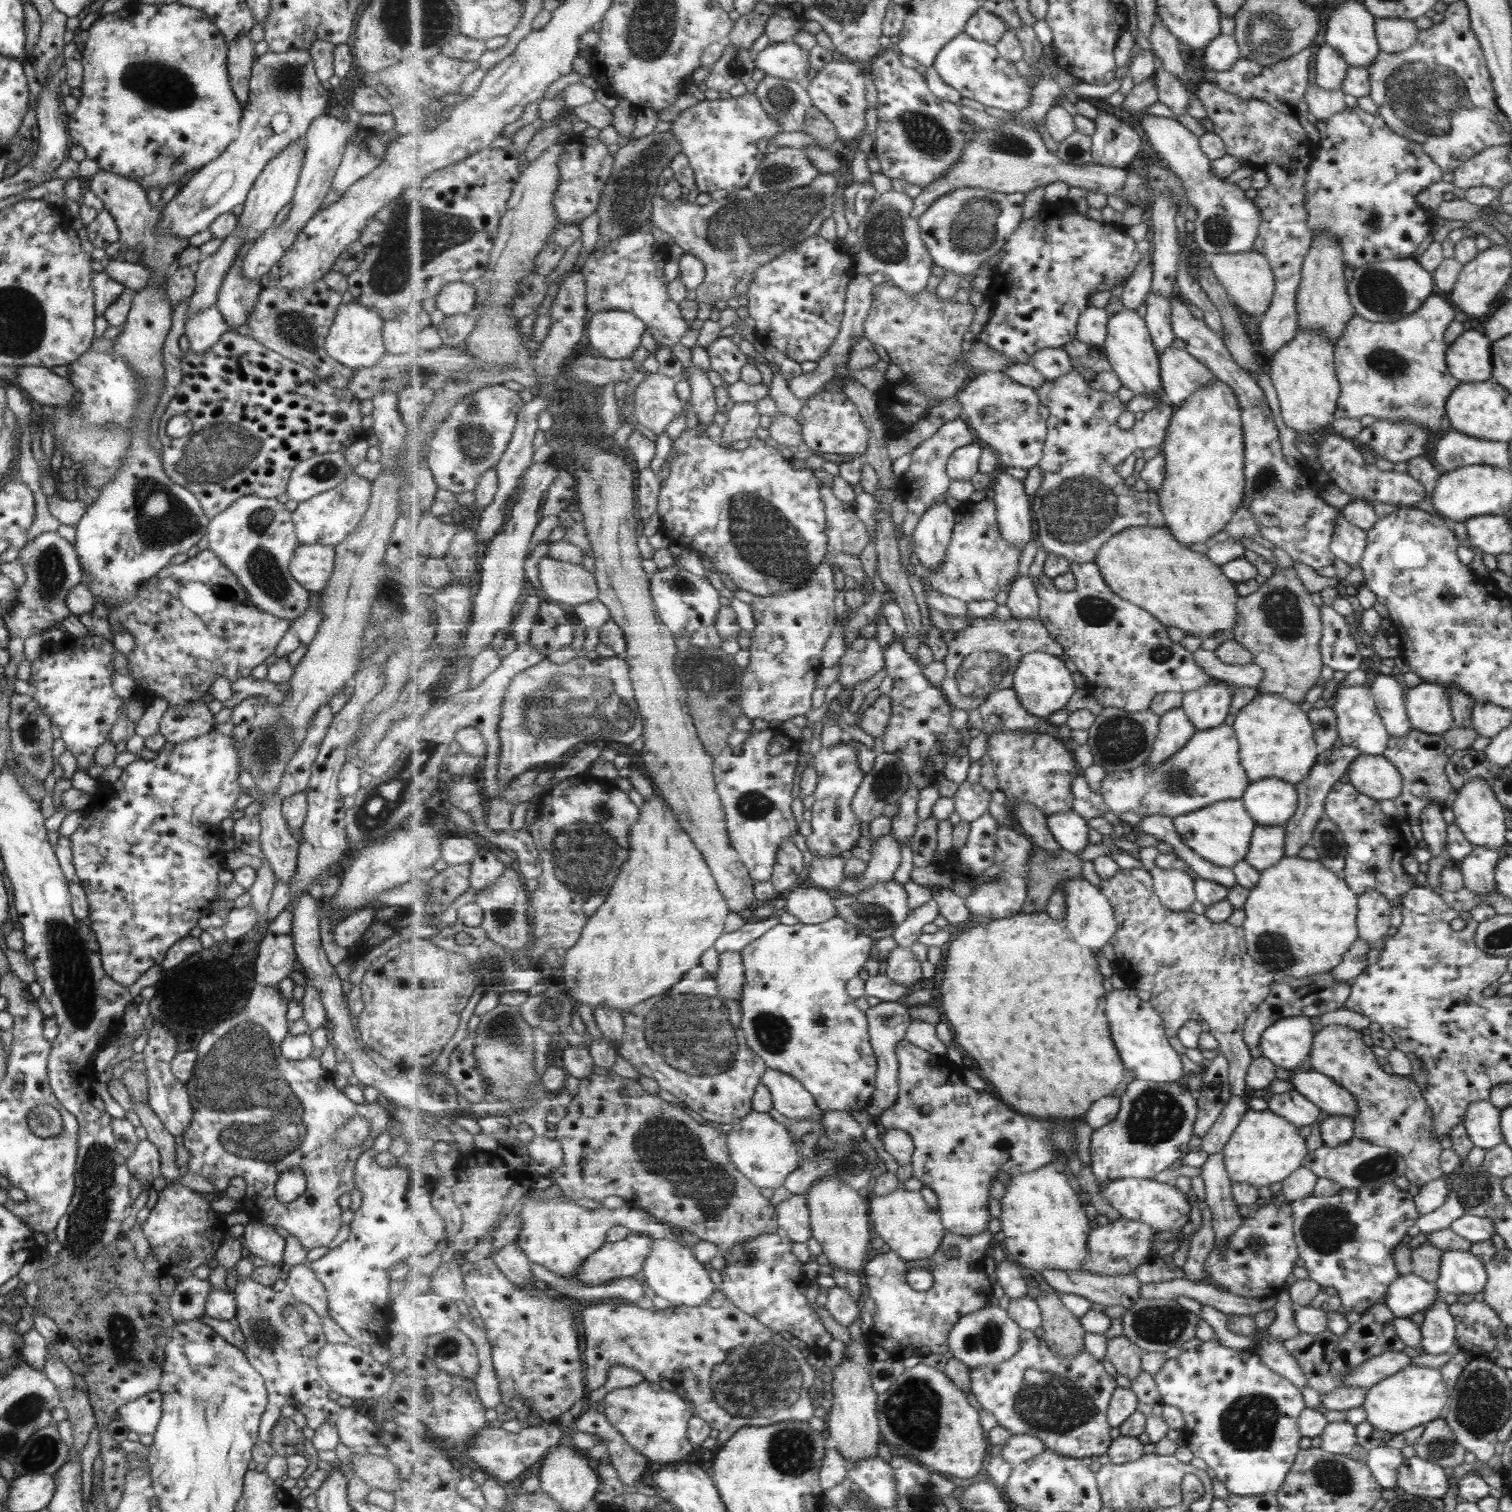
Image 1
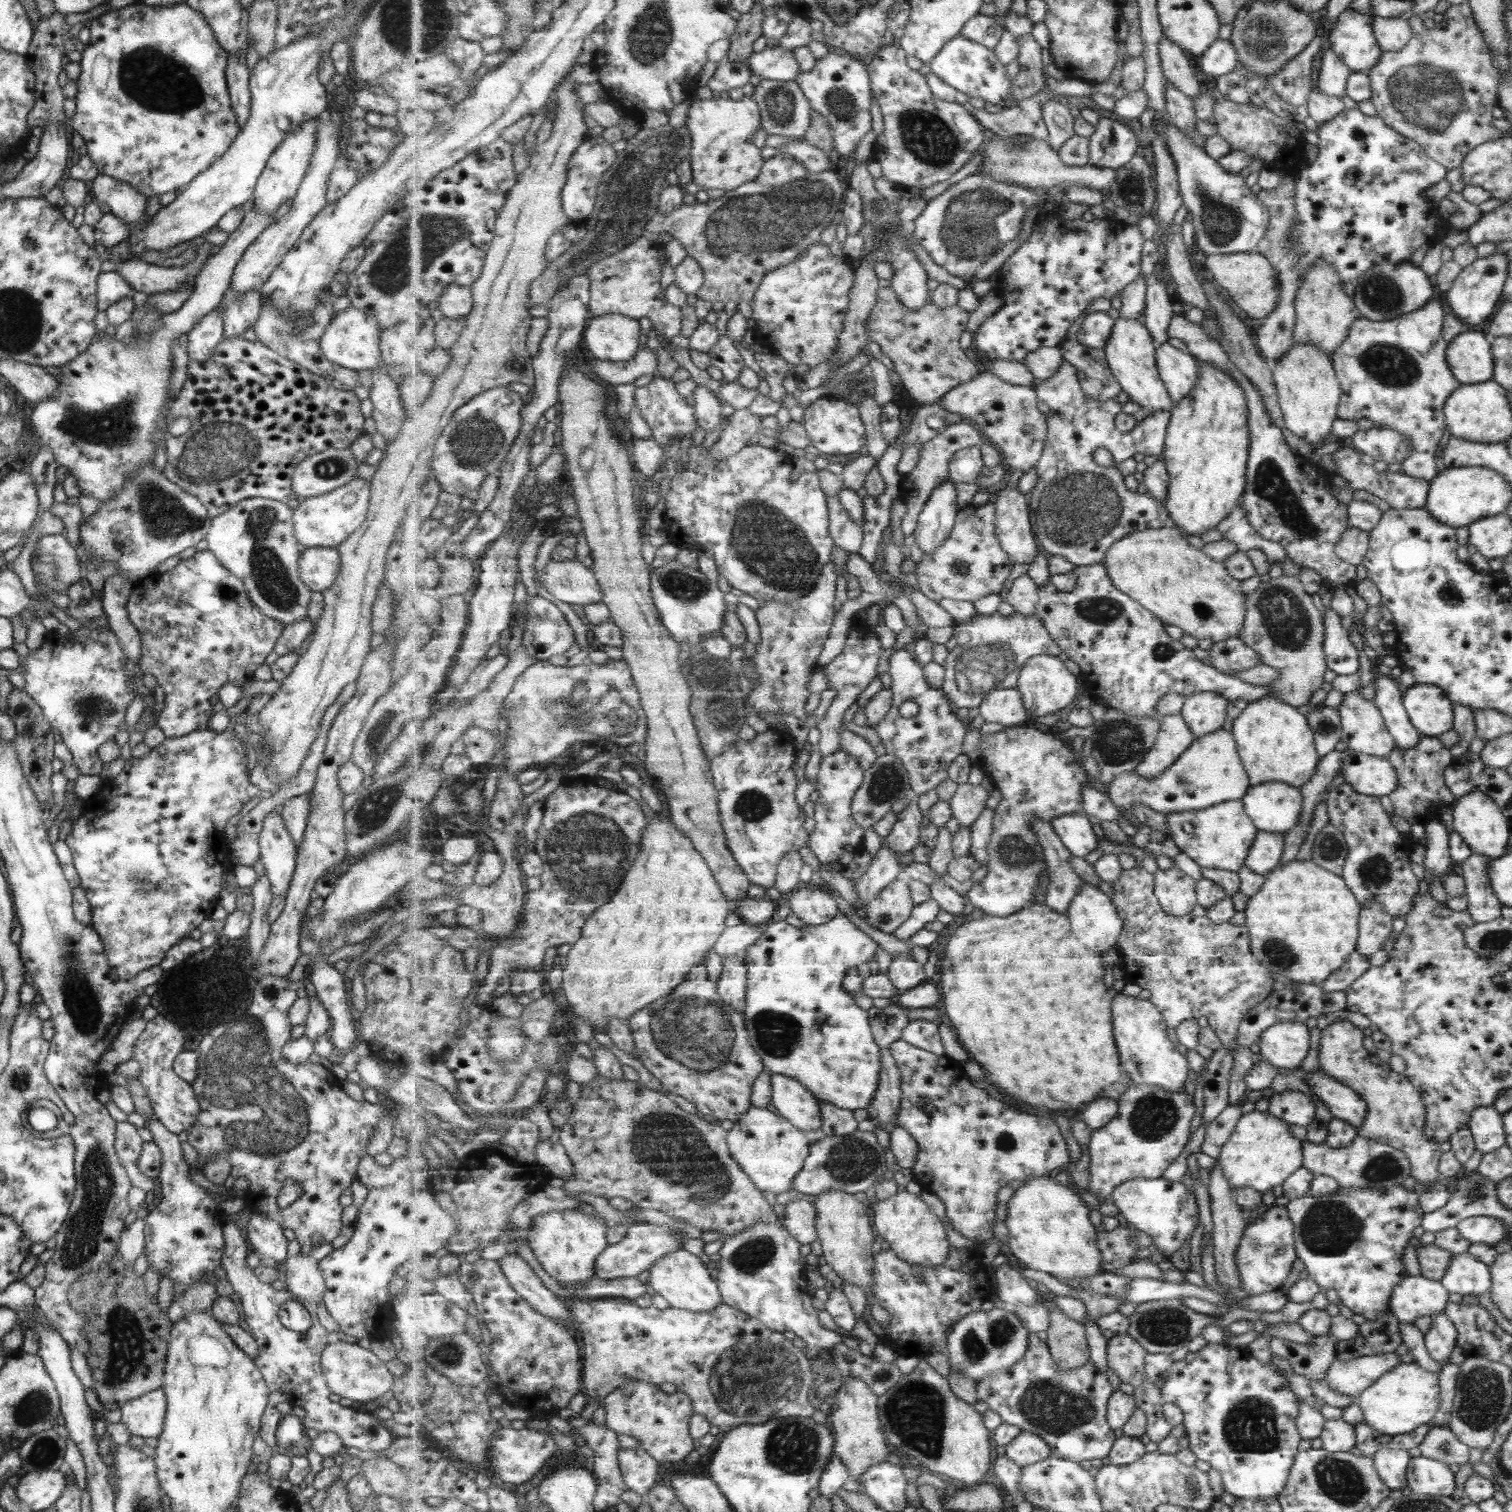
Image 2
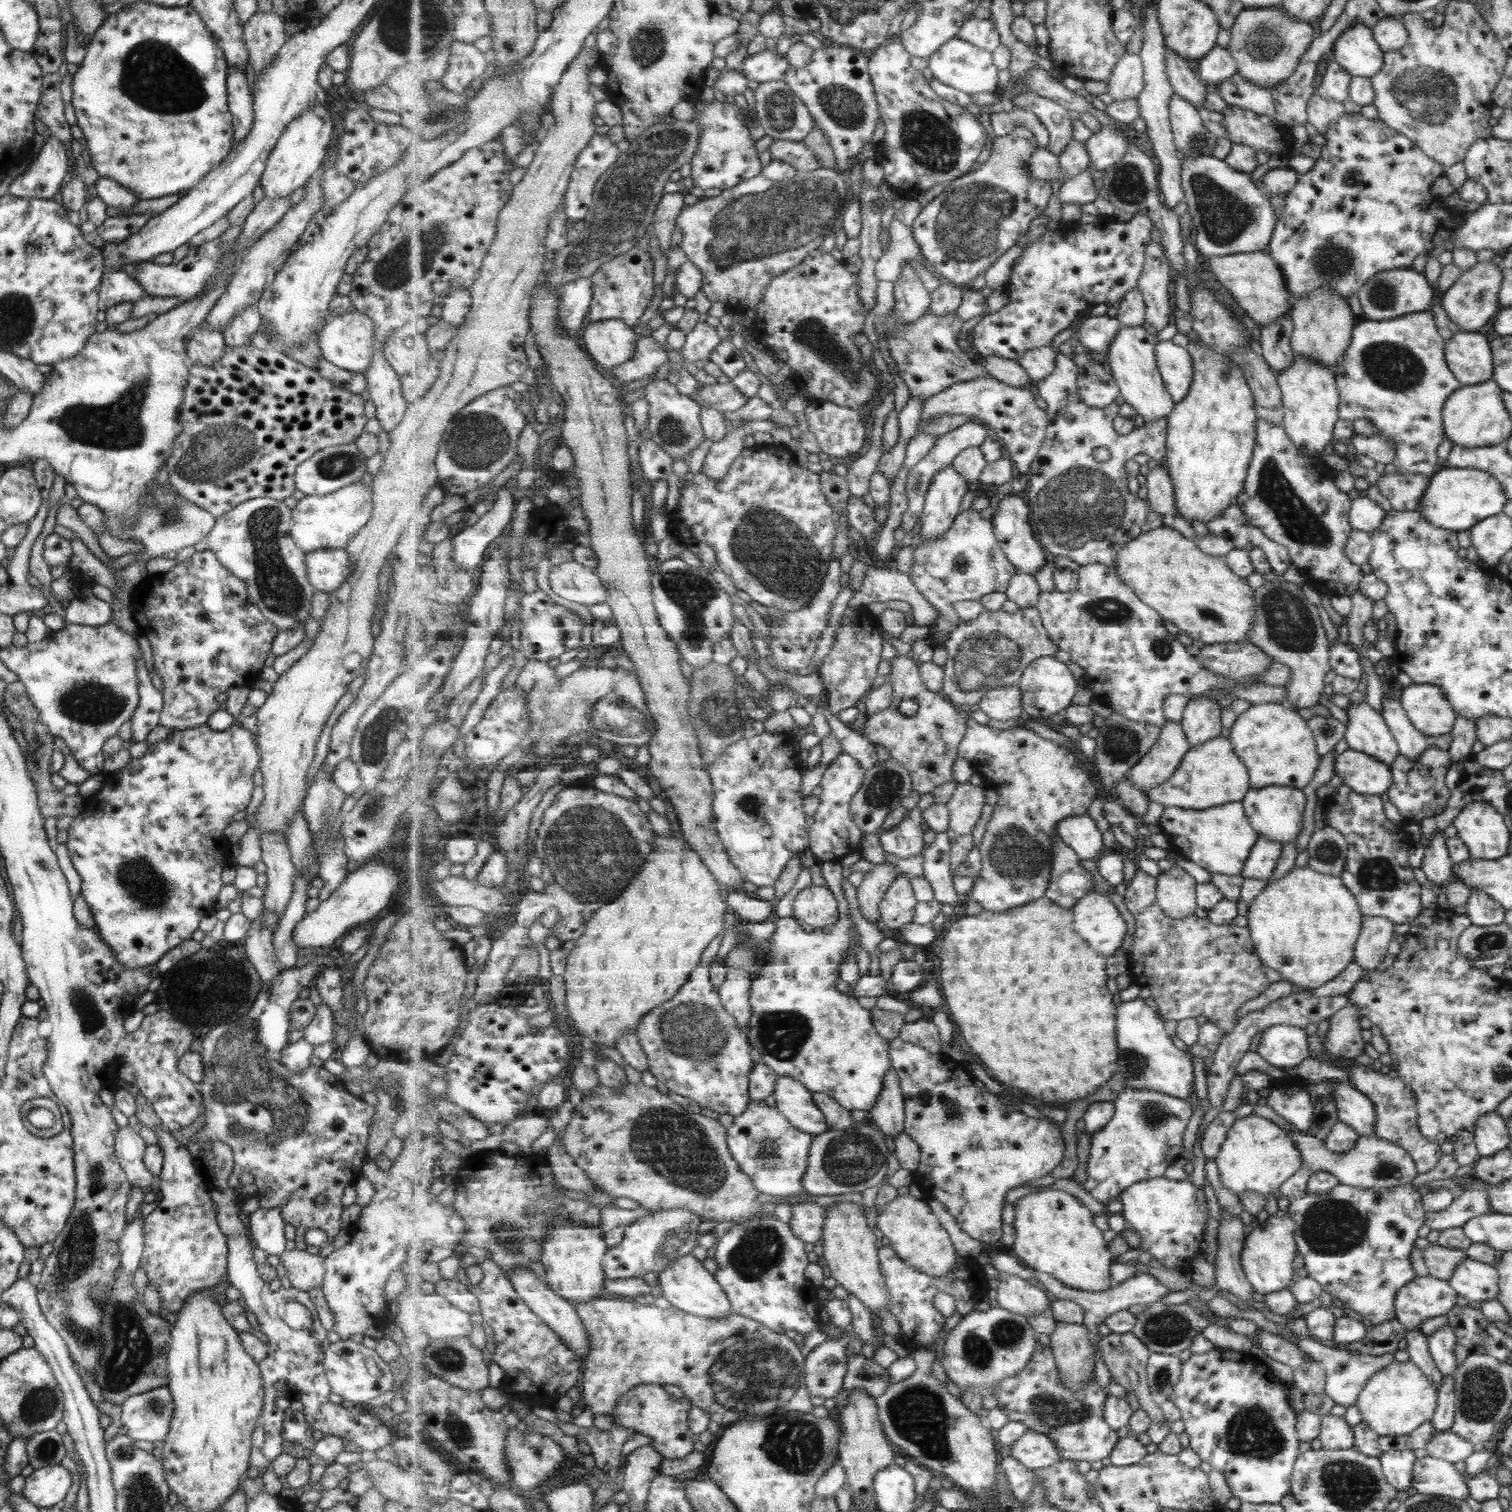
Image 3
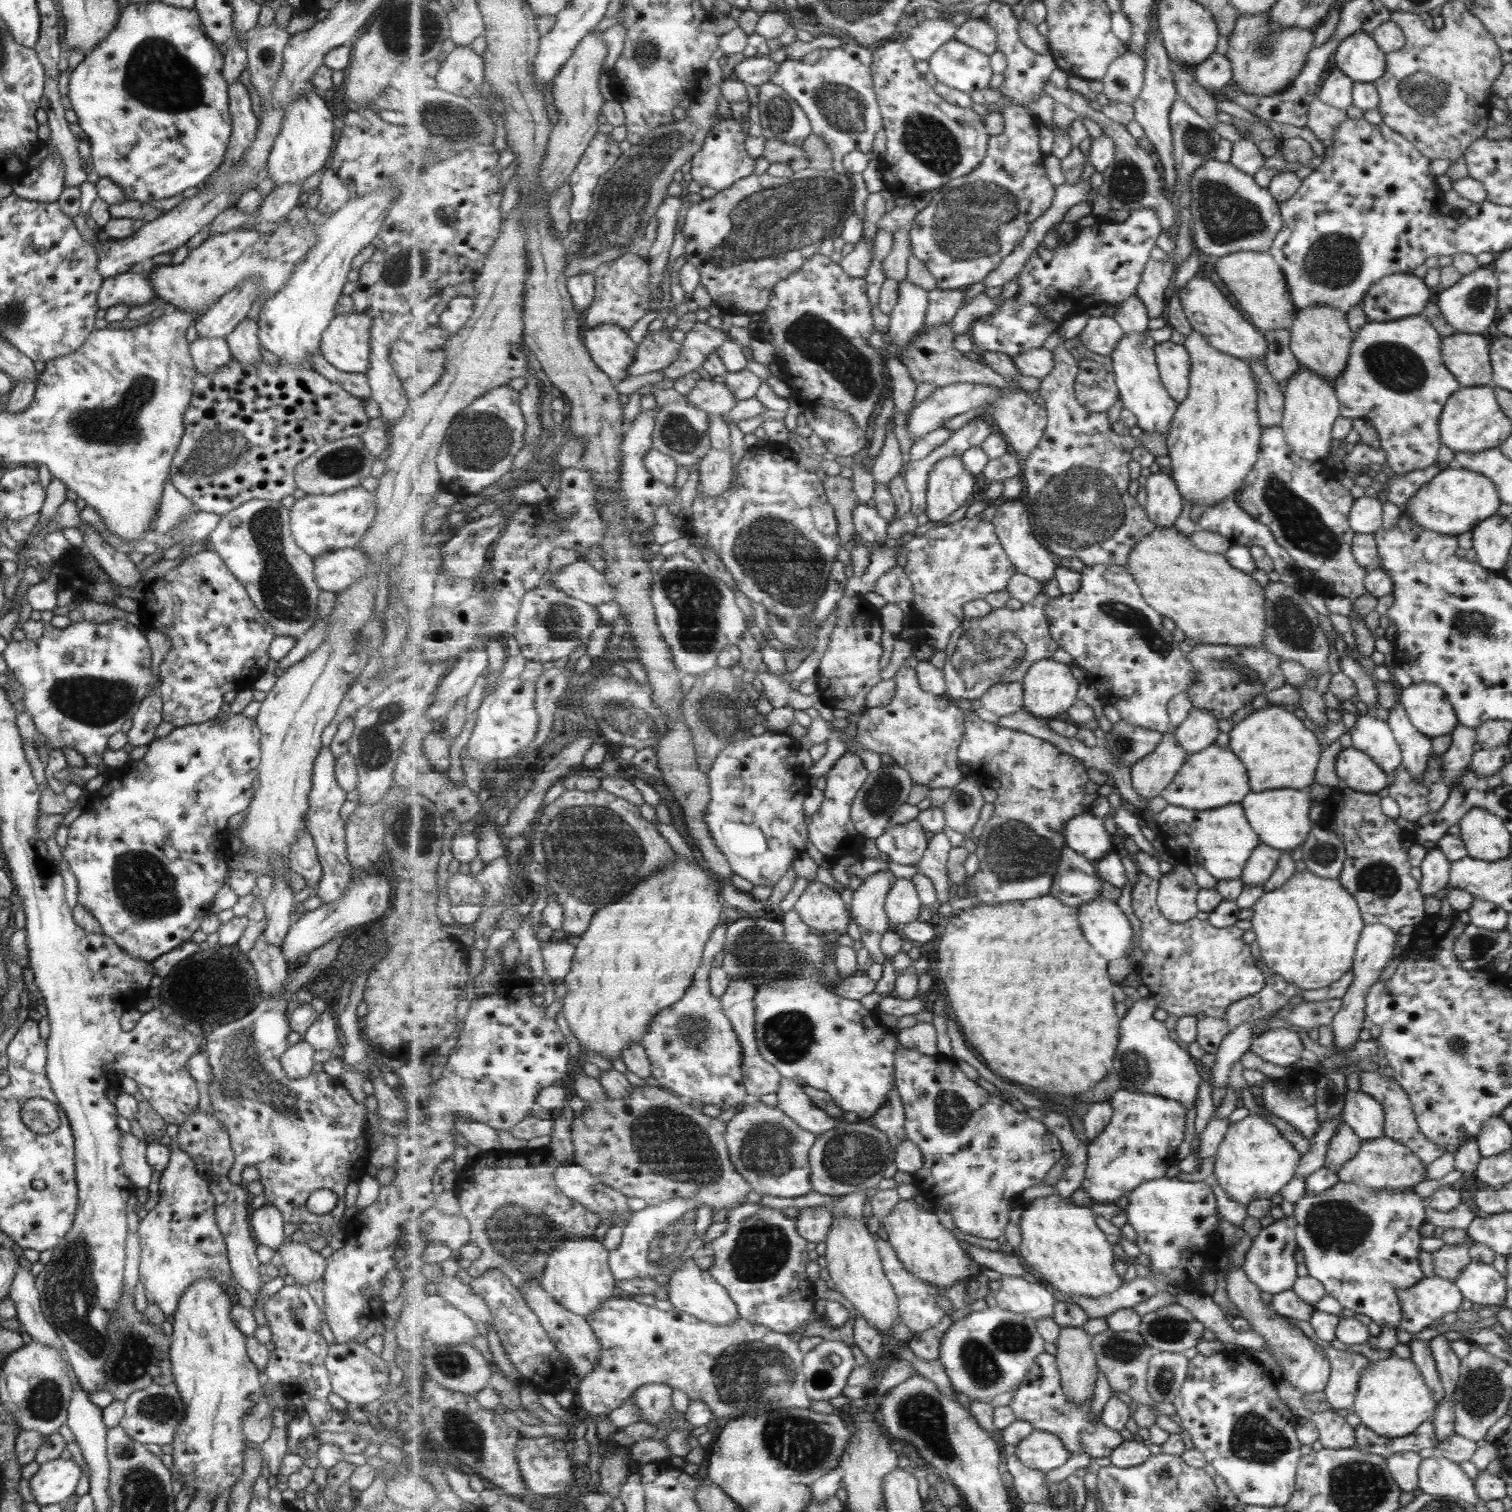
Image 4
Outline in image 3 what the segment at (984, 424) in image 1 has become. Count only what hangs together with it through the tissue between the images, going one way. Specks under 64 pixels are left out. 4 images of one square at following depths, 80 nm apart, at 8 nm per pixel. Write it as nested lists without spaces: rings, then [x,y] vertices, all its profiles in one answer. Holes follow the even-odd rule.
[[[992,375],[985,376],[979,380],[961,382],[932,396],[924,403],[922,418],[963,414],[970,420],[982,422],[986,427],[993,428],[1016,472],[1029,474],[1044,445],[1050,421],[1048,412],[1035,404],[1036,397],[1036,390],[1031,387],[1013,387]]]

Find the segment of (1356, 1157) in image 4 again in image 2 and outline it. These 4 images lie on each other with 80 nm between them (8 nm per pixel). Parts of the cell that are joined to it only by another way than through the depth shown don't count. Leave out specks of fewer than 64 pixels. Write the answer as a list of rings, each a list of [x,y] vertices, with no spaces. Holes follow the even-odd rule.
[[[1355,1135],[1345,1146],[1331,1148],[1324,1143],[1302,1142],[1302,1167],[1313,1175],[1335,1179],[1339,1189],[1359,1188],[1371,1190],[1401,1185],[1410,1176],[1409,1161],[1405,1155],[1388,1144]]]

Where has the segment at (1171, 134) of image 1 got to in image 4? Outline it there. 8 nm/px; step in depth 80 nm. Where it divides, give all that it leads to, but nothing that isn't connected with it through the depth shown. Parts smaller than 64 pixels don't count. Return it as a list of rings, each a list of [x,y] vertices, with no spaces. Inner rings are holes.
[[[1215,159],[1203,162],[1196,170],[1196,173],[1192,174],[1189,208],[1193,247],[1199,253],[1212,259],[1237,253],[1238,251],[1267,253],[1267,249],[1271,248],[1271,244],[1273,244],[1273,238],[1277,236],[1281,226],[1283,226],[1278,201],[1272,197],[1266,187],[1261,187],[1252,175],[1237,170],[1237,167],[1234,167],[1232,163],[1219,162]]]

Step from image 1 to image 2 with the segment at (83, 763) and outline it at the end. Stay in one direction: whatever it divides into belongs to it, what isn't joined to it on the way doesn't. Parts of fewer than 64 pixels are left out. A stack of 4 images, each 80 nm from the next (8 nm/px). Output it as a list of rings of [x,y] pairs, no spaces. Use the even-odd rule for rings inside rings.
[[[88,626],[83,628],[78,628],[77,630],[69,630],[67,634],[63,635],[59,639],[56,639],[52,642],[43,642],[43,644],[35,651],[29,651],[26,658],[26,668],[25,668],[25,690],[30,695],[30,697],[37,703],[39,709],[42,712],[42,716],[45,718],[45,721],[49,722],[49,726],[53,732],[59,732],[59,736],[62,737],[62,744],[65,744],[65,747],[68,749],[70,756],[72,757],[73,764],[77,766],[77,771],[85,776],[96,776],[99,775],[103,763],[101,760],[97,759],[97,748],[103,742],[113,739],[114,734],[119,730],[120,726],[124,723],[125,711],[129,706],[129,703],[136,695],[131,693],[125,686],[125,682],[131,681],[131,677],[127,677],[123,673],[122,661],[127,659],[124,656],[124,652],[118,643],[118,638],[115,638],[115,635],[109,630],[106,626],[105,628],[99,629],[89,629]]]

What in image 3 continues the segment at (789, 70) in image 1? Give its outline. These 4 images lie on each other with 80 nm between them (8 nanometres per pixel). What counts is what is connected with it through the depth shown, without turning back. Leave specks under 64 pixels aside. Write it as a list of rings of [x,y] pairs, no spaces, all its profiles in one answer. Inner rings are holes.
[[[765,49],[758,53],[749,55],[744,62],[743,71],[749,80],[758,83],[775,81],[784,78],[786,70],[790,69],[791,64],[785,55],[770,52]]]

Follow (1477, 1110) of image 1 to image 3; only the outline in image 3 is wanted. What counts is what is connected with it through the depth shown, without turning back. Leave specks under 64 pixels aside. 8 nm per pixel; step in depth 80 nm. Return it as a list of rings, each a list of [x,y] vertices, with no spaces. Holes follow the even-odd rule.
[[[1495,1111],[1480,1114],[1473,1127],[1474,1145],[1479,1156],[1491,1156],[1509,1142],[1506,1121]]]

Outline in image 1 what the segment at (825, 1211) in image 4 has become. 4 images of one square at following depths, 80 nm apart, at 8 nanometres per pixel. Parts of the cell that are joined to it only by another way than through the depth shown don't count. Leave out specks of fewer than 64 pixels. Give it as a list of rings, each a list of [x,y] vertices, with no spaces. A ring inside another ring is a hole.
[[[791,1195],[777,1206],[780,1229],[793,1241],[805,1243],[813,1235],[811,1210],[805,1195]]]

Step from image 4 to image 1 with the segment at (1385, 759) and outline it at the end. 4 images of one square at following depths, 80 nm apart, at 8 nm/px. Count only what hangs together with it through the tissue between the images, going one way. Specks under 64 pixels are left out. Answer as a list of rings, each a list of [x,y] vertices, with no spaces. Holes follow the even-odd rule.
[[[1366,686],[1337,687],[1334,690],[1332,710],[1337,722],[1337,737],[1344,746],[1355,748],[1363,754],[1382,755],[1387,748],[1390,735],[1381,723],[1381,718],[1375,711],[1373,699]]]

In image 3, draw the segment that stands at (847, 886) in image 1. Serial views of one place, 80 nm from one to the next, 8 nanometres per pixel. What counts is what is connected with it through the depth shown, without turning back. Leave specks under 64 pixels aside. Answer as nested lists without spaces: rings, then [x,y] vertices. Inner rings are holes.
[[[885,861],[864,875],[861,884],[858,886],[861,915],[867,922],[875,924],[878,928],[882,926],[879,905],[883,902],[884,894],[897,877],[898,873],[895,867]]]

